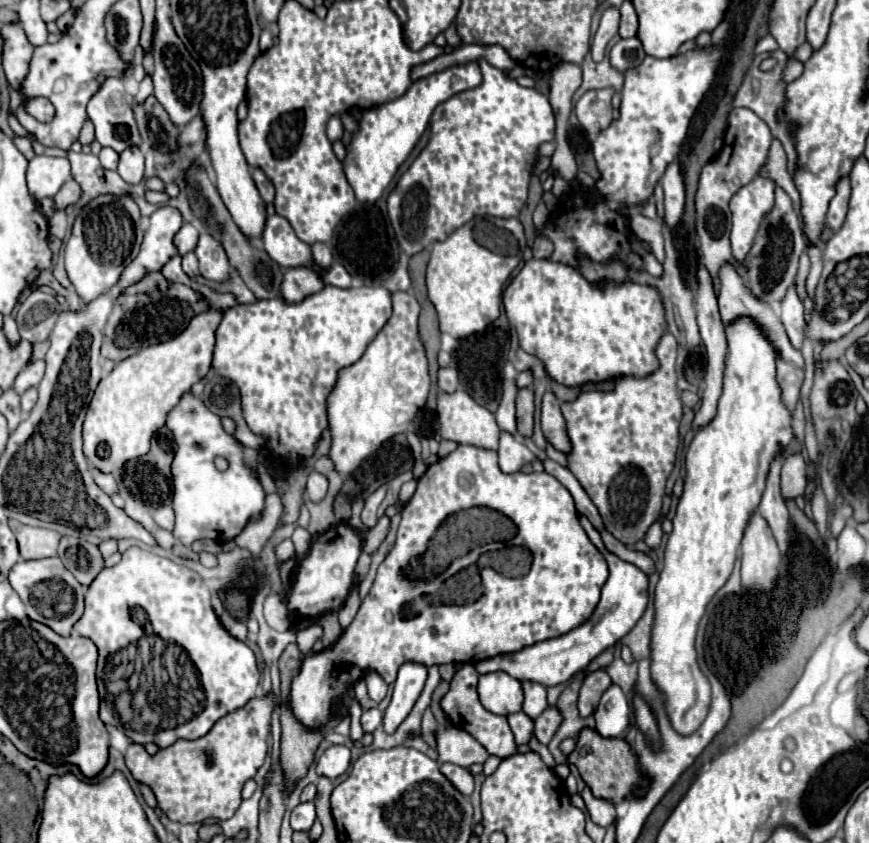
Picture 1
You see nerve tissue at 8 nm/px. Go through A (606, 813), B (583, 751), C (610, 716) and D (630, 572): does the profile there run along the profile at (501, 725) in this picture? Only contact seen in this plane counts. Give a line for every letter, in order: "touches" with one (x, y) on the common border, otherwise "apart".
A: apart
B: apart
C: apart
D: touches (477, 670)

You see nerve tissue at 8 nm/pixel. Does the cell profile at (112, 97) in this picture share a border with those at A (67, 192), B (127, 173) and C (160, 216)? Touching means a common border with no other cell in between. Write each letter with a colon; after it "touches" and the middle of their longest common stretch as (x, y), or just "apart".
A: apart
B: touches (130, 147)
C: apart

